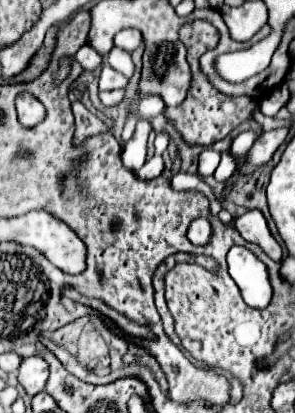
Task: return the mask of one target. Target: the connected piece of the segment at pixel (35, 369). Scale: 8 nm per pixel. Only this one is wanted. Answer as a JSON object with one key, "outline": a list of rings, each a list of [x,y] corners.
{"outline":[[[28,356],[22,360],[18,370],[18,382],[26,390],[28,396],[36,396],[44,390],[48,380],[48,366],[40,356]]]}

